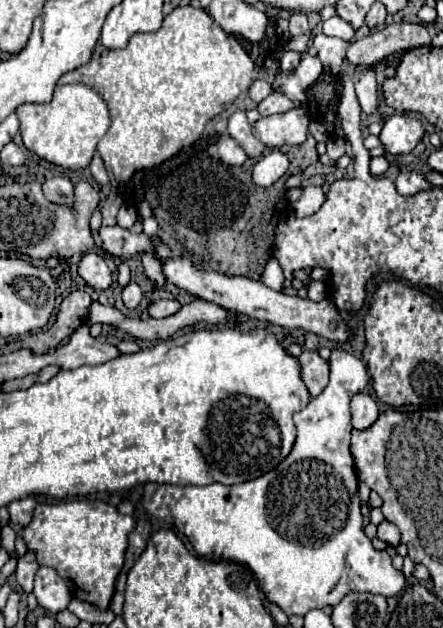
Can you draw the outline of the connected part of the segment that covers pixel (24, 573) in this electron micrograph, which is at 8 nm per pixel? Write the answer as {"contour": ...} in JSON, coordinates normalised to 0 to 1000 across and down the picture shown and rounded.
{"contour":[[[59,876],[59,882],[41,892],[41,904],[36,904],[36,924],[54,943],[72,939],[77,917],[81,917],[86,904],[90,904],[90,898],[81,892],[81,882],[72,876]]]}

